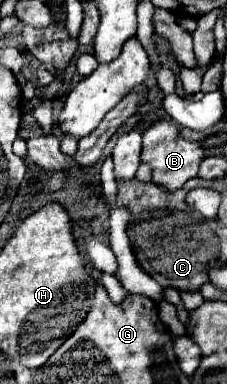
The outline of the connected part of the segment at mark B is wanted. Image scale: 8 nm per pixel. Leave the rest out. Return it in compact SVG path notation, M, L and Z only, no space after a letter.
M155 121L145 133L143 133L143 151L141 161L149 163L153 167L153 183L167 187L169 191L181 189L189 179L197 177L199 165L205 159L205 147L201 141L187 141L181 135L181 127L169 121Z

